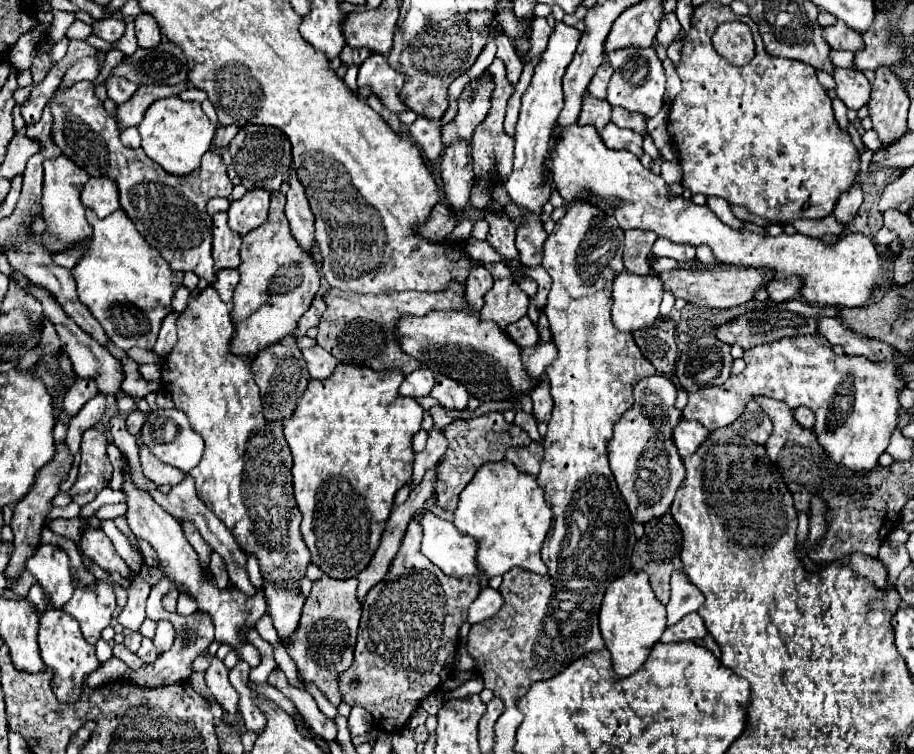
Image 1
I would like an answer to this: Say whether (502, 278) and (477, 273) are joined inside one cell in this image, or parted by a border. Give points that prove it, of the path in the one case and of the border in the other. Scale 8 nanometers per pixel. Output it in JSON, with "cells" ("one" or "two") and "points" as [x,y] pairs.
{"cells":"two","points":[[478,311],[481,311],[483,309],[485,294],[489,290],[491,290],[493,285],[492,274],[484,266]]}

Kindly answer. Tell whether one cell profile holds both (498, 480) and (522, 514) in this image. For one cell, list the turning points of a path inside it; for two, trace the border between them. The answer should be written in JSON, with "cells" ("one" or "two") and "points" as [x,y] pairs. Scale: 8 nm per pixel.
{"cells":"one","points":[[523,508]]}

